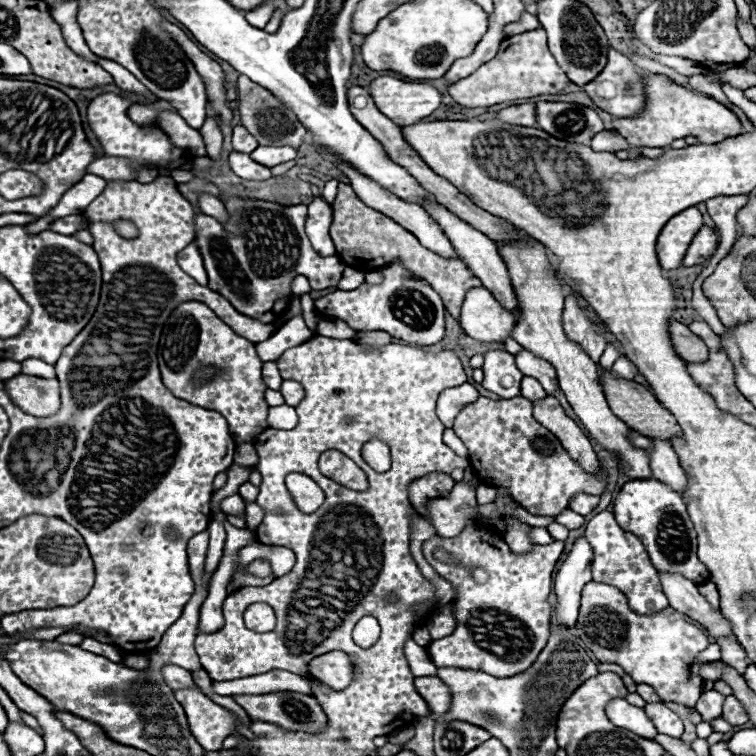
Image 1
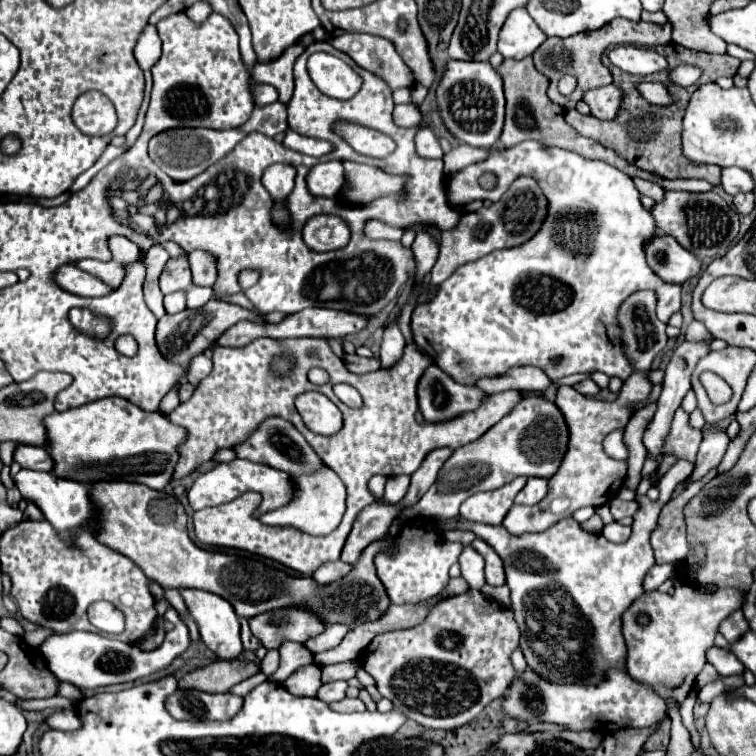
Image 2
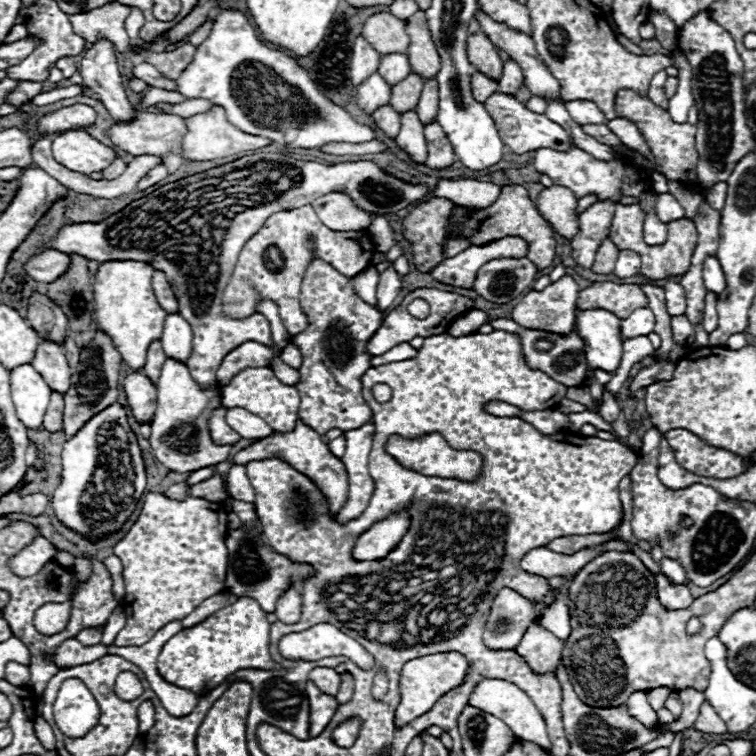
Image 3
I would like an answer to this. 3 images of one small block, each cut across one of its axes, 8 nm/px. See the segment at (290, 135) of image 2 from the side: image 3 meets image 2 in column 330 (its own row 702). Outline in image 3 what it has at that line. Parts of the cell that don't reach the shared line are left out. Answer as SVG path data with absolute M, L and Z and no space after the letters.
M142 702L138 708L138 730L140 734L144 734L152 726L154 726L154 706L150 702Z

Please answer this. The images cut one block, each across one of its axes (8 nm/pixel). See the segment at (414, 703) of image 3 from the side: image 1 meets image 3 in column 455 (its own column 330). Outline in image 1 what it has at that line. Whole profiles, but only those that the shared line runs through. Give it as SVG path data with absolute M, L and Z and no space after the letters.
M340 650L314 658L308 664L308 672L312 678L320 680L322 684L330 686L332 690L344 690L352 682L352 676L354 676L350 656Z

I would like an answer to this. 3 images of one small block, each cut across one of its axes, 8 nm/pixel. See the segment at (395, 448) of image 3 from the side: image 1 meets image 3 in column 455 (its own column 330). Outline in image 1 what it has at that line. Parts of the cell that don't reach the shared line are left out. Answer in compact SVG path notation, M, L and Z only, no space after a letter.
M332 448L320 454L320 472L346 488L366 490L366 474L340 450Z

